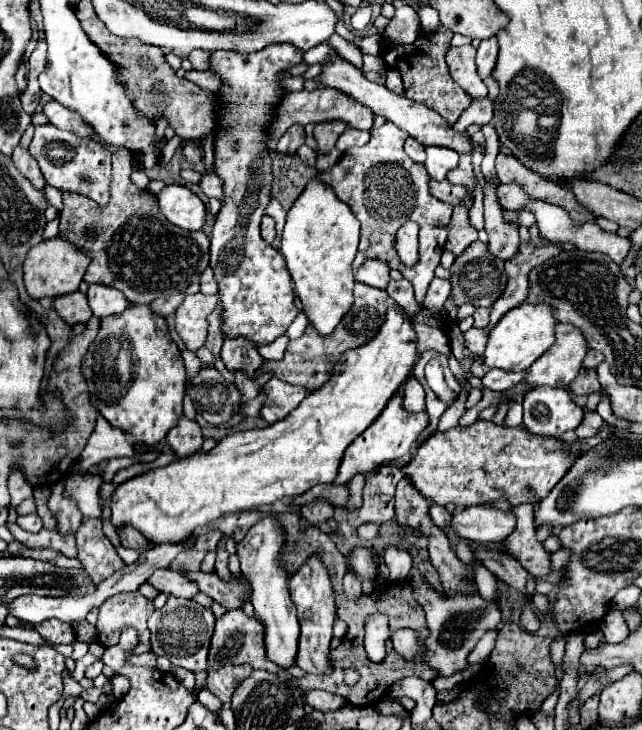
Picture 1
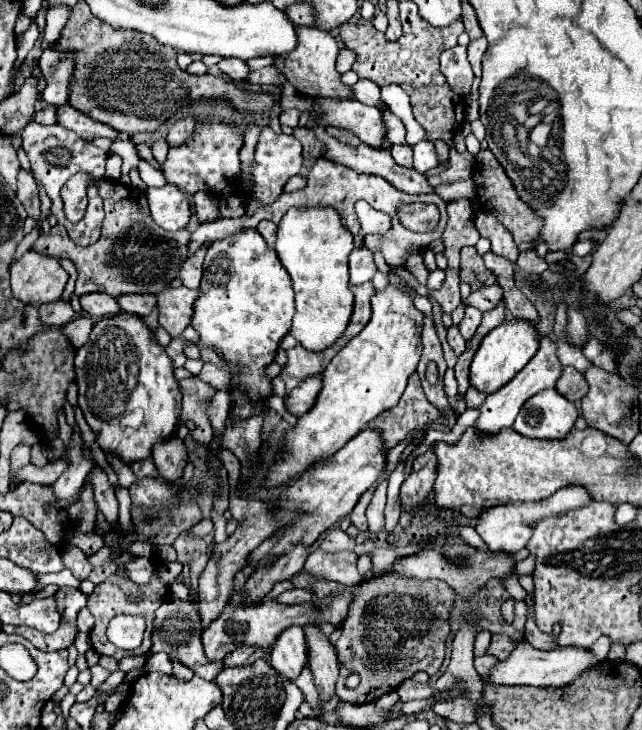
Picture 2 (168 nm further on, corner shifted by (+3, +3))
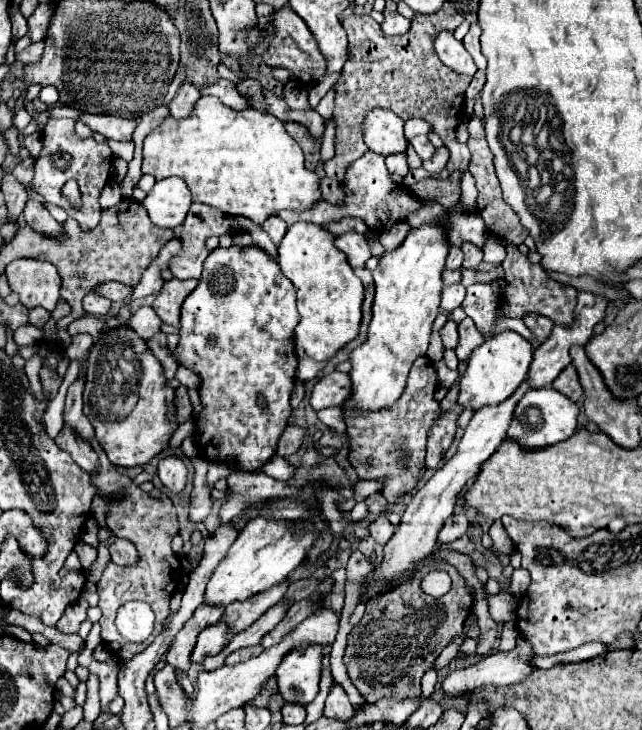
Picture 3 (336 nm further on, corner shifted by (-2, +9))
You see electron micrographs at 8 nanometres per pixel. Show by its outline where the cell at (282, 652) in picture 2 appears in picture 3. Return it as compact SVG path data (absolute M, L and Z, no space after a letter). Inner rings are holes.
M309 644L309 648L297 648L297 652L289 652L285 660L281 660L281 668L277 668L279 692L287 702L293 704L309 704L319 692L319 678L321 678L321 646Z

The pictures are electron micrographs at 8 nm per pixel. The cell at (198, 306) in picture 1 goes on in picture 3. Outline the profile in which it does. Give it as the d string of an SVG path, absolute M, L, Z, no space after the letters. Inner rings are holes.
M169 280L163 284L159 296L153 302L153 310L157 312L157 316L171 326L179 326L179 318L181 318L181 304L185 302L185 298L195 290L197 280Z

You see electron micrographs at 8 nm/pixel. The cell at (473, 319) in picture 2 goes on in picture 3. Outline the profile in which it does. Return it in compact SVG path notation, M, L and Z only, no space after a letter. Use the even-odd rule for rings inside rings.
M465 318L461 324L459 324L459 344L455 348L459 360L467 360L471 356L471 352L481 346L485 342L485 338L479 334L475 322L471 318Z

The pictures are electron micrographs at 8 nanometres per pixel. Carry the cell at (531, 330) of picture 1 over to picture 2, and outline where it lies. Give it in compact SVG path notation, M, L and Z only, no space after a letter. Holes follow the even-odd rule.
M516 320L516 322L500 324L490 334L484 336L480 348L476 350L476 354L472 358L470 386L474 386L478 392L484 392L484 394L492 394L492 392L500 390L530 362L530 358L538 350L538 342L540 342L540 336L530 322Z

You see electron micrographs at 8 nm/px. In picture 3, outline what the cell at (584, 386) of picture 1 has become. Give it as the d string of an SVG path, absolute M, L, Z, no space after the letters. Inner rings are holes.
M569 364L559 376L557 380L553 380L553 388L561 394L565 394L569 400L577 402L581 396L583 396L583 388L581 388L581 382L579 382L579 376L577 376L577 370L573 368L573 364Z

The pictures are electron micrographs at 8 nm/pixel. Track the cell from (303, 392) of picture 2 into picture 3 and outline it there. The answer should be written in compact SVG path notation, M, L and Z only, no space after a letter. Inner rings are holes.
M331 372L319 378L311 390L311 408L313 410L323 410L329 406L341 406L343 400L349 396L351 380L349 374L343 372Z

